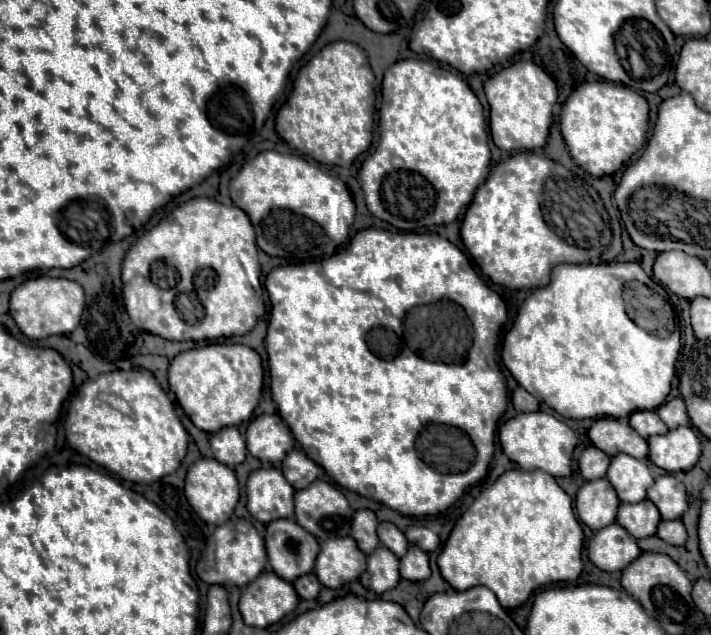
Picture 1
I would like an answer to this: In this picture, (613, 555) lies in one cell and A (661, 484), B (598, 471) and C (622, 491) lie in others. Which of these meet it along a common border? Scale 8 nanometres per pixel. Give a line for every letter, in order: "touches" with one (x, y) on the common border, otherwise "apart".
A: apart
B: apart
C: apart

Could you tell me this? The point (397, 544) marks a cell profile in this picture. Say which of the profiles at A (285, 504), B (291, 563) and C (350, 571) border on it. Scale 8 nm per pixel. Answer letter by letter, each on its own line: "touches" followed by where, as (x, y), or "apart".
A: apart
B: apart
C: apart

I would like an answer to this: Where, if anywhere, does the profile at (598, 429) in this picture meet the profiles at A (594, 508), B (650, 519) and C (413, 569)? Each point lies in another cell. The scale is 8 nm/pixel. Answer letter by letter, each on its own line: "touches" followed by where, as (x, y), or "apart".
A: apart
B: apart
C: apart

